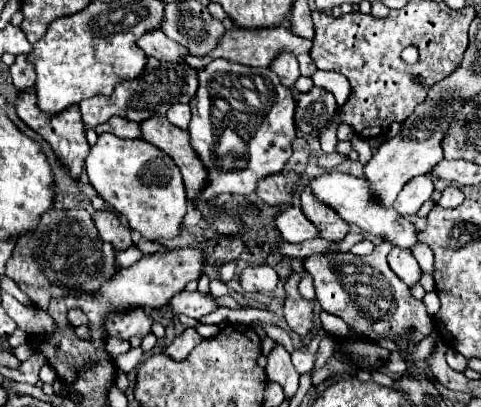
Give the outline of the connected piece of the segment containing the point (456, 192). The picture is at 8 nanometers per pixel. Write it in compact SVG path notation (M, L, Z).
M449 186L449 188L445 188L445 190L443 190L441 200L439 200L437 204L439 204L439 206L443 206L443 208L457 208L463 200L465 200L463 192L461 192L459 188L455 188L455 186Z

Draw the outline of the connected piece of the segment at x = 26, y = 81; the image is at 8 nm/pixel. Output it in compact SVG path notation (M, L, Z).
M17 56L15 62L9 66L9 72L11 72L11 80L17 92L25 92L33 88L33 80L35 80L33 64L29 64L27 56Z

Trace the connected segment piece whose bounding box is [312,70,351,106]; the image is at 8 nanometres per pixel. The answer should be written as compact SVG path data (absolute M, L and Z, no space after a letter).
M317 70L312 76L312 80L315 86L331 92L334 95L338 106L342 106L351 93L348 80L341 73Z

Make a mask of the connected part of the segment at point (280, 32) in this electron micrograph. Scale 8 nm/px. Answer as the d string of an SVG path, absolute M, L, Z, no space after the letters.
M233 26L231 30L227 30L217 46L213 48L213 52L205 54L205 56L193 56L193 54L187 54L183 60L187 64L191 64L191 68L195 70L203 70L211 60L215 58L223 58L223 60L229 60L229 62L237 62L237 64L245 64L245 66L269 66L273 56L277 56L277 52L295 52L297 54L307 54L309 48L313 46L311 40L305 40L305 38L299 38L299 36L293 36L293 32L289 32L287 26L275 26L275 28L253 28L253 30L247 30L247 28L237 28Z

